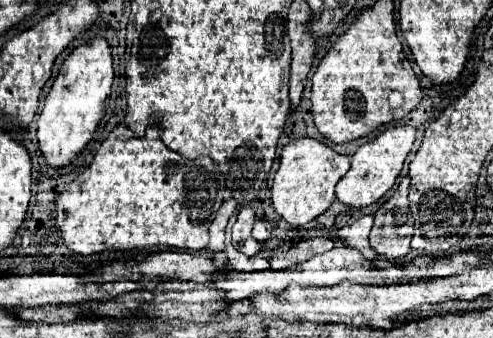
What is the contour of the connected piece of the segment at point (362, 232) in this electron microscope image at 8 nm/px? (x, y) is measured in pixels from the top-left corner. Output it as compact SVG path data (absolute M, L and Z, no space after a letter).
M365 215L359 221L341 227L337 231L337 239L345 241L347 247L353 247L353 249L361 251L365 255L365 259L375 261L375 259L379 259L379 255L369 245L369 231L371 231L371 227L373 227L373 217Z

